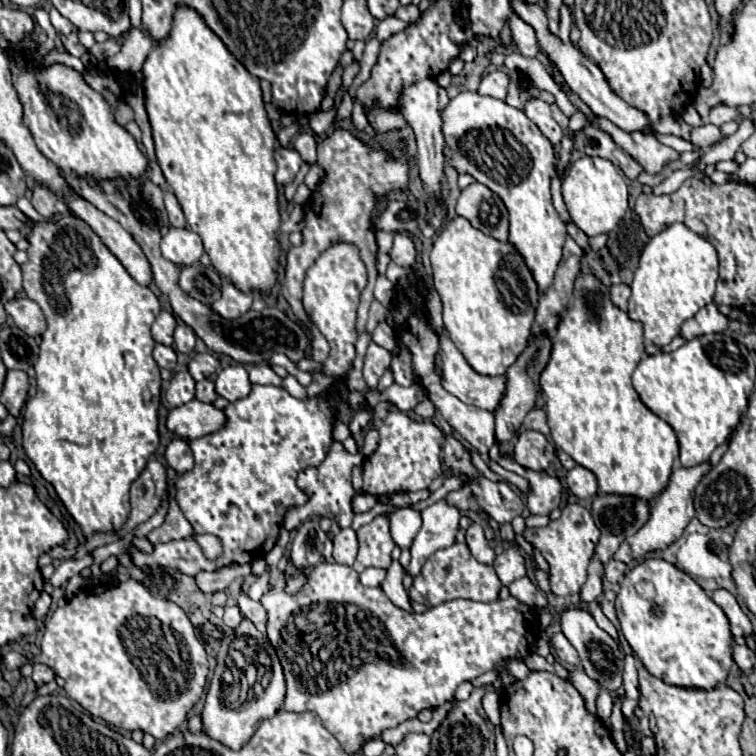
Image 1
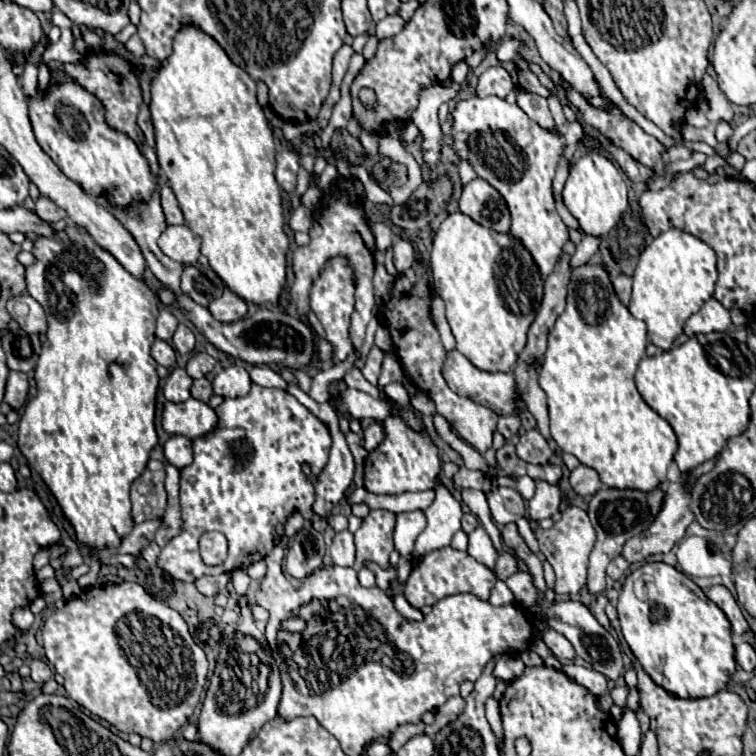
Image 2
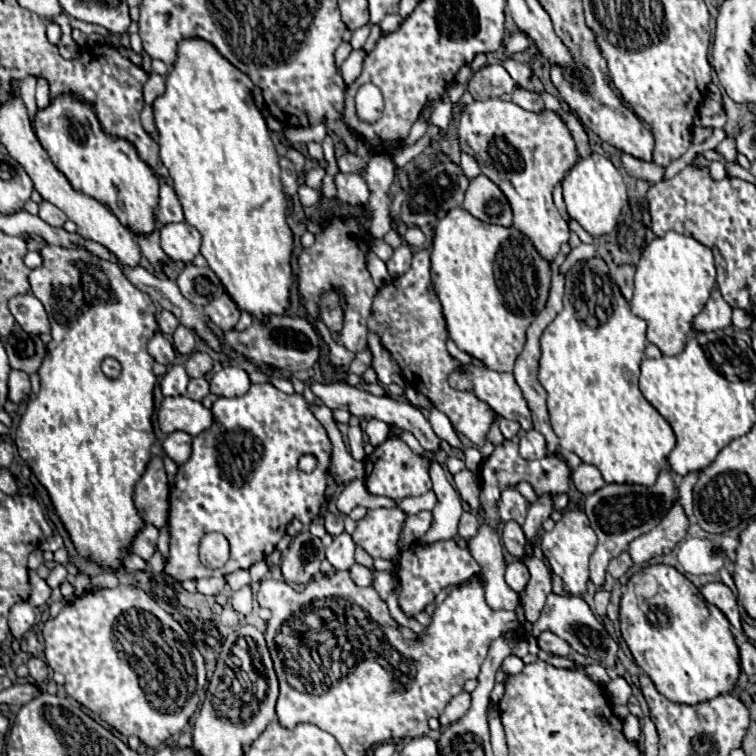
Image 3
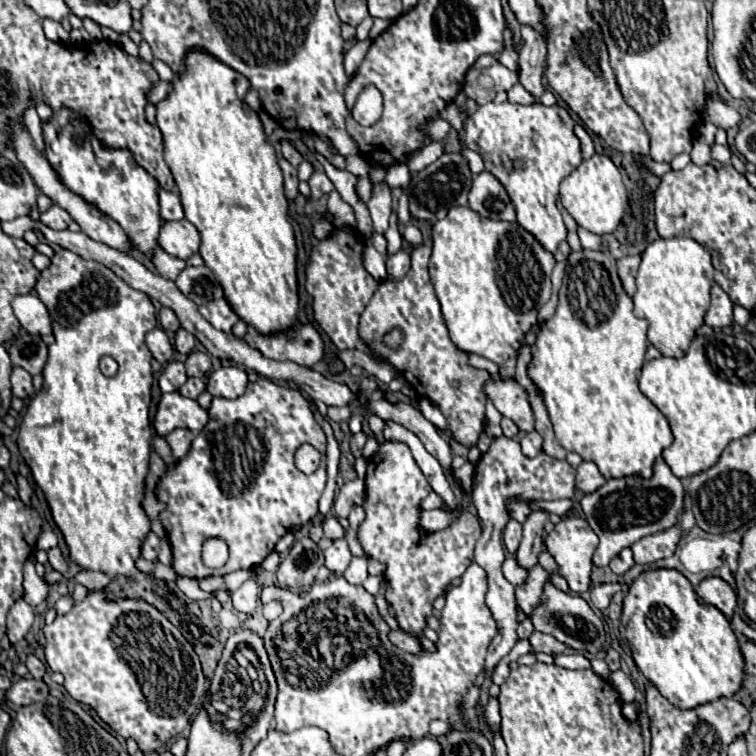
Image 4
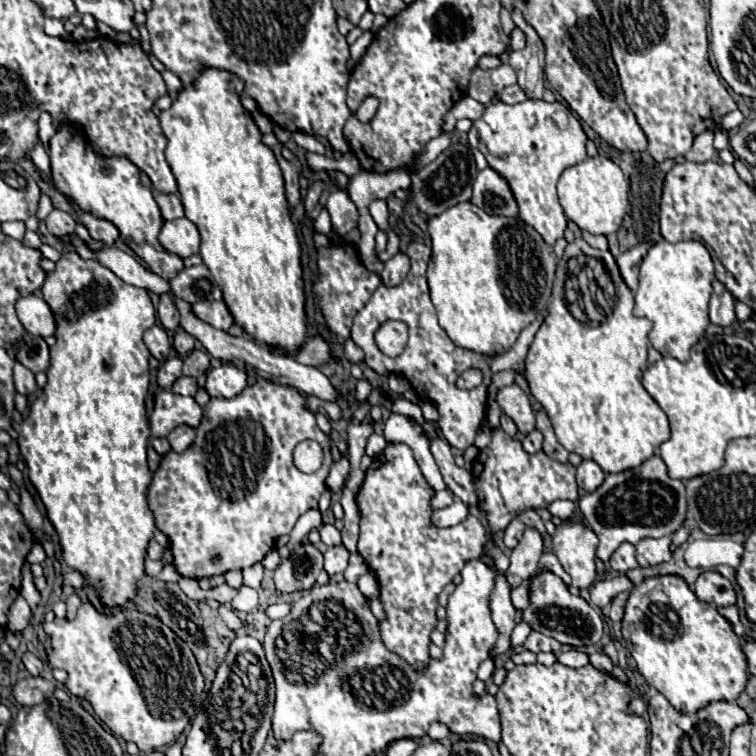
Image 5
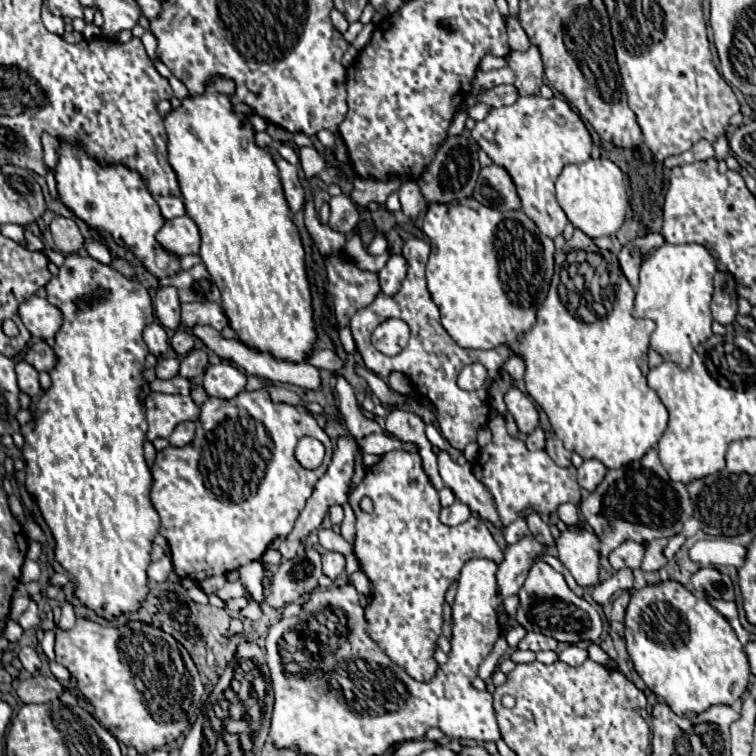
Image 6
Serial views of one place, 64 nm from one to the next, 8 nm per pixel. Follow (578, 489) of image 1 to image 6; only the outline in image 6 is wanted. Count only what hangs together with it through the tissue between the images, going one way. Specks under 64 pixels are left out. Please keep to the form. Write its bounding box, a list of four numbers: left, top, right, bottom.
[578,460,606,492]

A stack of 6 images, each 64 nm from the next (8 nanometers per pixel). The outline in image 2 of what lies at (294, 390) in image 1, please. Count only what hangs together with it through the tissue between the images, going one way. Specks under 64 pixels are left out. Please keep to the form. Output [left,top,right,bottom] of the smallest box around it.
[288,382,355,516]

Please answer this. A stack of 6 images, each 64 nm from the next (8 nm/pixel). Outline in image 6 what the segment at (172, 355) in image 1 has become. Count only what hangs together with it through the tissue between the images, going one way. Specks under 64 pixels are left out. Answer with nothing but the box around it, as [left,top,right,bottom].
[144,322,168,360]

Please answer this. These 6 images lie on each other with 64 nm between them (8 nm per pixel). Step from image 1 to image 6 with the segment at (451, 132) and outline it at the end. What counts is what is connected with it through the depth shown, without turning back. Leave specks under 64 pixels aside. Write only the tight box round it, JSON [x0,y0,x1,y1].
[472,96,592,238]

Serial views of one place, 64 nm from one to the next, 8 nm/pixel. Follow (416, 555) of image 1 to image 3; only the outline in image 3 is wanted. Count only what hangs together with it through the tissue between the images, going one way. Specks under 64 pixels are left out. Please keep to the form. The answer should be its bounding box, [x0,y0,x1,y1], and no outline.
[418,462,464,544]

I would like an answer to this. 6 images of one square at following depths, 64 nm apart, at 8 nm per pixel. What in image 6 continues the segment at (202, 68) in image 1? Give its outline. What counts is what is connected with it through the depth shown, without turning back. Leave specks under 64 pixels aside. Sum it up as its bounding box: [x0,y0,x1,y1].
[164,76,316,362]

